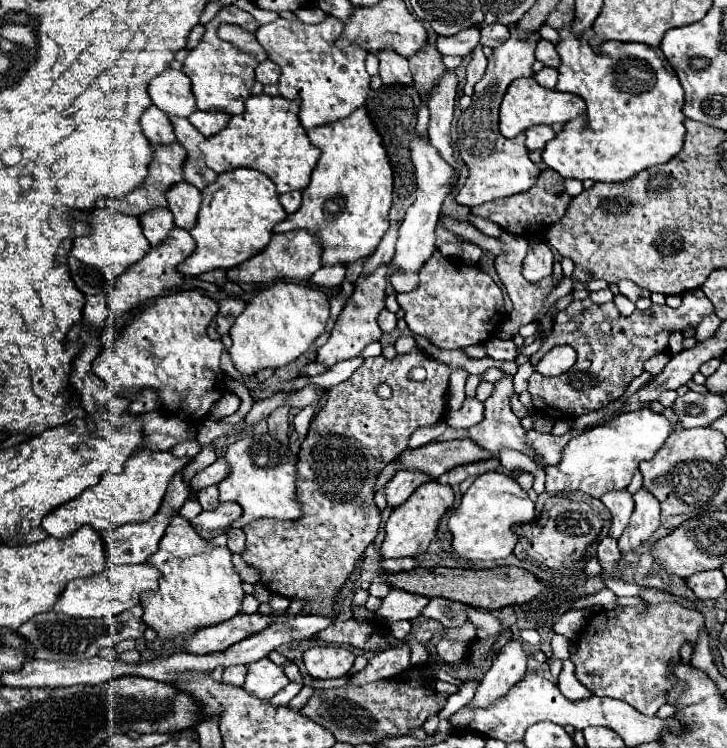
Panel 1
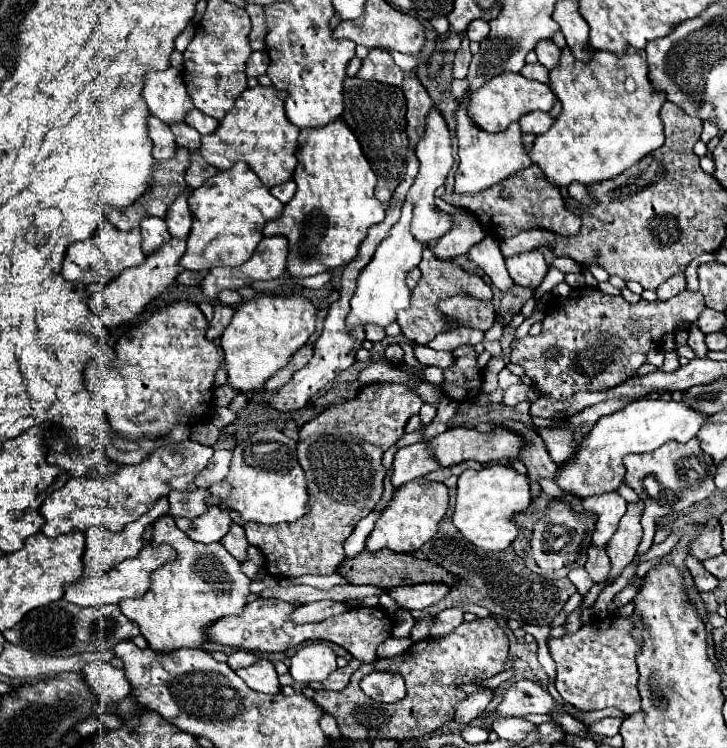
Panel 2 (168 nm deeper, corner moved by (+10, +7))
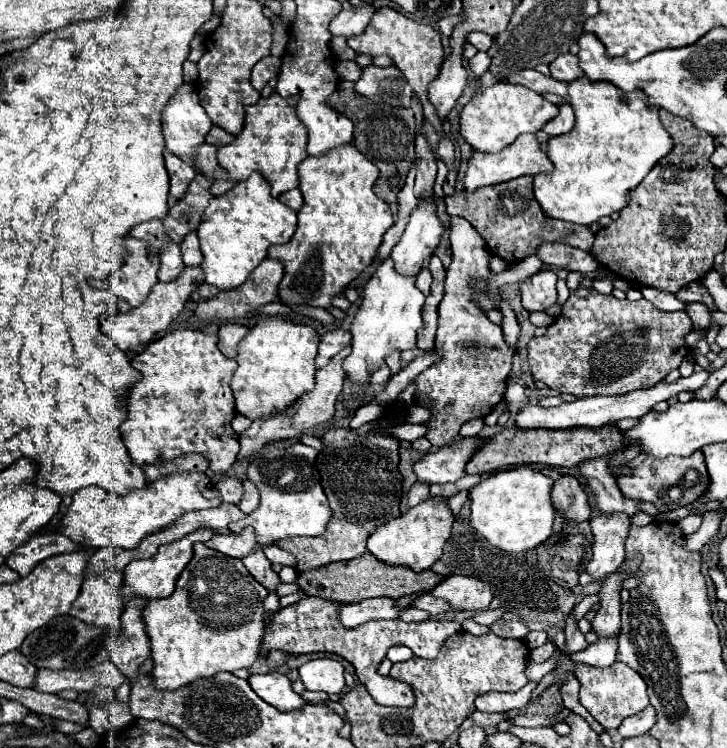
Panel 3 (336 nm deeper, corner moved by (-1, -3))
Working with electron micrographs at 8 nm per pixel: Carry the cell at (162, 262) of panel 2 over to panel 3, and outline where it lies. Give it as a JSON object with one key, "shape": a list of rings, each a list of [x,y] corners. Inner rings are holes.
{"shape":[[[184,267],[182,273],[168,283],[156,283],[150,291],[150,295],[146,297],[146,301],[142,305],[138,305],[136,309],[130,309],[126,313],[116,313],[116,315],[100,315],[100,327],[102,331],[122,349],[134,349],[138,345],[146,345],[152,341],[152,337],[160,331],[164,331],[176,317],[178,313],[184,309],[186,299],[190,297],[192,291],[196,291],[200,285],[204,283],[204,273],[200,267]]]}

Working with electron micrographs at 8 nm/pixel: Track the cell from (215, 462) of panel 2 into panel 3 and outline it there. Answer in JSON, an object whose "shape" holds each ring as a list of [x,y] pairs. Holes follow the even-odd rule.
{"shape":[[[224,475],[218,483],[216,483],[216,489],[220,493],[220,499],[224,503],[238,503],[242,499],[242,481],[238,477],[230,477],[230,475]]]}

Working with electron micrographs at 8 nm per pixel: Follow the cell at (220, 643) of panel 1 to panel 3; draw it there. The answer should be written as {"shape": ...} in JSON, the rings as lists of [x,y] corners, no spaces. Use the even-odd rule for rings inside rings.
{"shape":[[[304,597],[302,601],[284,607],[276,613],[270,613],[266,617],[266,627],[262,635],[262,647],[266,651],[284,651],[288,655],[300,655],[300,653],[336,653],[350,661],[356,669],[356,675],[360,683],[366,685],[372,699],[384,707],[412,707],[414,705],[414,691],[408,683],[402,683],[392,677],[384,677],[378,673],[378,665],[386,657],[386,651],[394,645],[406,645],[412,649],[416,657],[434,659],[444,645],[444,641],[462,631],[462,625],[456,621],[424,621],[424,623],[404,623],[400,619],[390,621],[370,621],[356,629],[346,629],[336,619],[340,611],[340,603],[324,601],[318,597]]]}

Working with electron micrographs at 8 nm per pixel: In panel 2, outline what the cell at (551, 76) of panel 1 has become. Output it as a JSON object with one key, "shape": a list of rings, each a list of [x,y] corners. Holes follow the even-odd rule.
{"shape":[[[533,63],[533,65],[523,65],[523,69],[519,71],[523,77],[527,79],[533,79],[533,81],[539,81],[539,83],[549,83],[549,69],[541,67],[539,63]]]}

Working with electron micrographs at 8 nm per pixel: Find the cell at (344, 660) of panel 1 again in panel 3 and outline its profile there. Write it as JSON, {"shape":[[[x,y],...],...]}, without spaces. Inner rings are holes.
{"shape":[[[320,657],[304,663],[300,669],[300,679],[308,691],[324,691],[328,695],[342,693],[344,689],[344,667],[340,661],[330,657]]]}

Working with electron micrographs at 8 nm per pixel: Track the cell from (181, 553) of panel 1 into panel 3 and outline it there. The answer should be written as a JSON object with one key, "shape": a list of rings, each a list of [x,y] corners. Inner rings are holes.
{"shape":[[[196,543],[194,559],[180,573],[176,581],[176,591],[166,599],[148,601],[142,609],[142,621],[146,625],[146,633],[152,645],[154,685],[158,689],[172,691],[174,687],[192,683],[198,677],[212,677],[218,671],[236,671],[240,667],[250,667],[260,653],[266,615],[262,601],[266,599],[266,595],[268,591],[248,573],[240,559],[212,551],[204,543]]]}

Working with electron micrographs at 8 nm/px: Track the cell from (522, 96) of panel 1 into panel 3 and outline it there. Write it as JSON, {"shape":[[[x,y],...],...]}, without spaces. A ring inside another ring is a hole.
{"shape":[[[500,81],[488,89],[480,89],[460,113],[460,133],[476,151],[498,153],[522,133],[536,133],[544,123],[558,115],[558,105],[546,101],[540,93],[524,85]]]}

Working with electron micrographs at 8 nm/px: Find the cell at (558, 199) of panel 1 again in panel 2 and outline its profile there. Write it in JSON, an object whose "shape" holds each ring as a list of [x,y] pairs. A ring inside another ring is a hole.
{"shape":[[[537,165],[521,169],[521,173],[515,173],[515,177],[505,179],[501,185],[485,189],[485,193],[473,193],[473,195],[445,193],[443,201],[473,213],[481,223],[485,235],[493,237],[495,241],[509,239],[527,229],[547,229],[557,235],[569,237],[577,235],[581,227],[581,217],[565,207],[561,193],[557,191],[557,187],[545,181],[545,177],[541,177],[541,169]]]}

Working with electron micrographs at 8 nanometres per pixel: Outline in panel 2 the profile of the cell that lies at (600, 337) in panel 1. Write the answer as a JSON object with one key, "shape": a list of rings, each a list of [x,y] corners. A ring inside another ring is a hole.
{"shape":[[[595,287],[573,289],[569,297],[551,297],[545,309],[545,319],[541,321],[543,331],[537,337],[523,337],[511,343],[511,363],[517,363],[525,369],[525,375],[531,377],[533,387],[547,397],[553,399],[569,399],[577,391],[607,391],[615,385],[621,385],[629,377],[635,377],[639,367],[647,363],[645,355],[651,349],[661,347],[661,339],[665,333],[675,329],[675,323],[697,321],[705,309],[705,301],[701,293],[681,291],[681,295],[671,297],[667,301],[639,301],[637,305],[629,305],[621,295],[605,295]],[[551,349],[561,349],[563,353],[555,359],[549,357]]]}

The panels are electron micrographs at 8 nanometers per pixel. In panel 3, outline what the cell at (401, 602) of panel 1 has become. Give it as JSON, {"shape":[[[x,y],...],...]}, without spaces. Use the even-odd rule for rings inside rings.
{"shape":[[[450,575],[432,589],[432,597],[444,599],[452,611],[482,611],[492,601],[492,589],[476,577]]]}

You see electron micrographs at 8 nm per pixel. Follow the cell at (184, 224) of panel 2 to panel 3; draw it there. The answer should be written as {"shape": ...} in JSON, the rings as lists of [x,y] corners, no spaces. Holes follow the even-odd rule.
{"shape":[[[196,231],[188,233],[184,237],[184,241],[180,243],[182,247],[182,259],[184,259],[184,265],[200,265],[202,263],[202,251],[200,251],[200,245],[198,245],[198,235]]]}

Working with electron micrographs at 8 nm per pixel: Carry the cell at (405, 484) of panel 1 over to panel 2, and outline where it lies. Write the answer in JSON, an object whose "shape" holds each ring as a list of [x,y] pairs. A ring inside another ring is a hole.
{"shape":[[[413,443],[409,447],[401,447],[395,453],[393,461],[393,487],[401,487],[417,477],[423,477],[431,471],[437,471],[441,465],[433,461],[433,453],[429,453],[429,443]]]}

